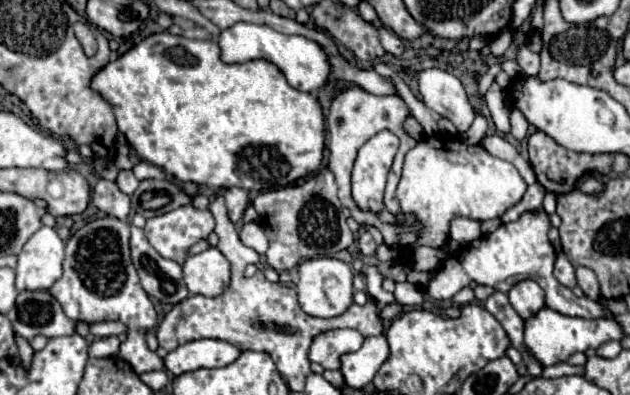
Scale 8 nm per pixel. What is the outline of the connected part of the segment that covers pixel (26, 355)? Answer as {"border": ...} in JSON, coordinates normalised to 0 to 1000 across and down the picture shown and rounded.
{"border":[[[27,853],[27,878],[30,878],[30,899],[33,899],[33,914],[37,914],[37,924],[40,924],[40,934],[46,934],[46,924],[49,924],[49,909],[52,909],[52,884],[49,884],[49,873],[46,868],[40,868],[40,858],[33,858],[33,853]]]}

